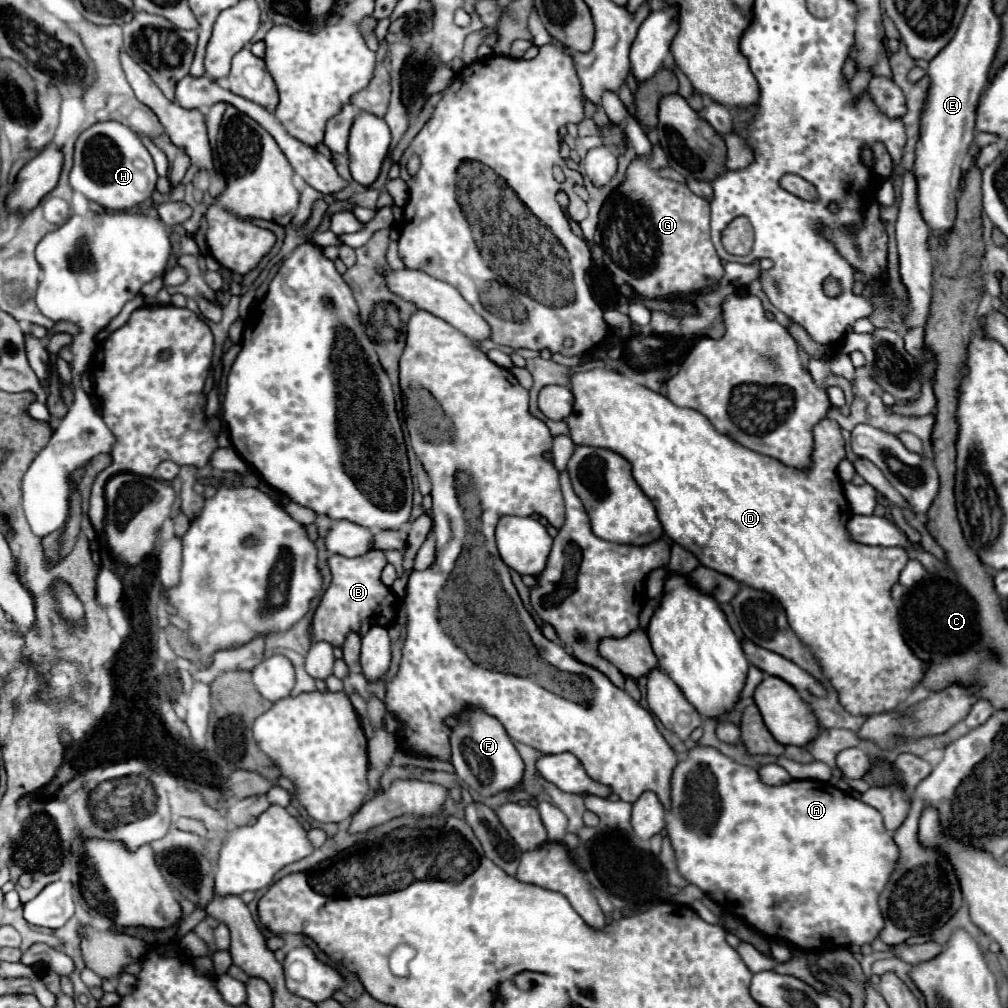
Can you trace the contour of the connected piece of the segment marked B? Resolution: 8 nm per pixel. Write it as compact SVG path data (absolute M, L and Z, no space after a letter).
M368 550L356 558L330 556L328 568L332 574L332 584L324 592L310 626L310 640L324 640L332 646L342 646L350 632L364 636L372 624L390 626L396 620L396 596L388 586L382 584L380 574L388 564L382 550Z

